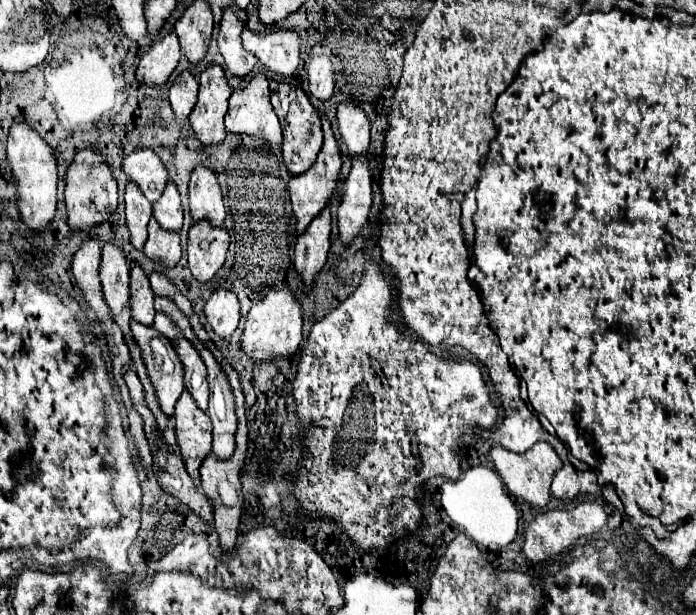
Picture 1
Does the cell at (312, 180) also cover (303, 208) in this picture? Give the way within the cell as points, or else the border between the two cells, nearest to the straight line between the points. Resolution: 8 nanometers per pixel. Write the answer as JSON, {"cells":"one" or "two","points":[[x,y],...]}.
{"cells":"one","points":[[308,194]]}

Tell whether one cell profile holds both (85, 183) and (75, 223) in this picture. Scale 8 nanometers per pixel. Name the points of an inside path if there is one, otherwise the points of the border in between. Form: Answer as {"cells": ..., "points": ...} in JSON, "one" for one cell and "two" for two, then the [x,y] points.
{"cells":"one","points":[[77,211]]}

